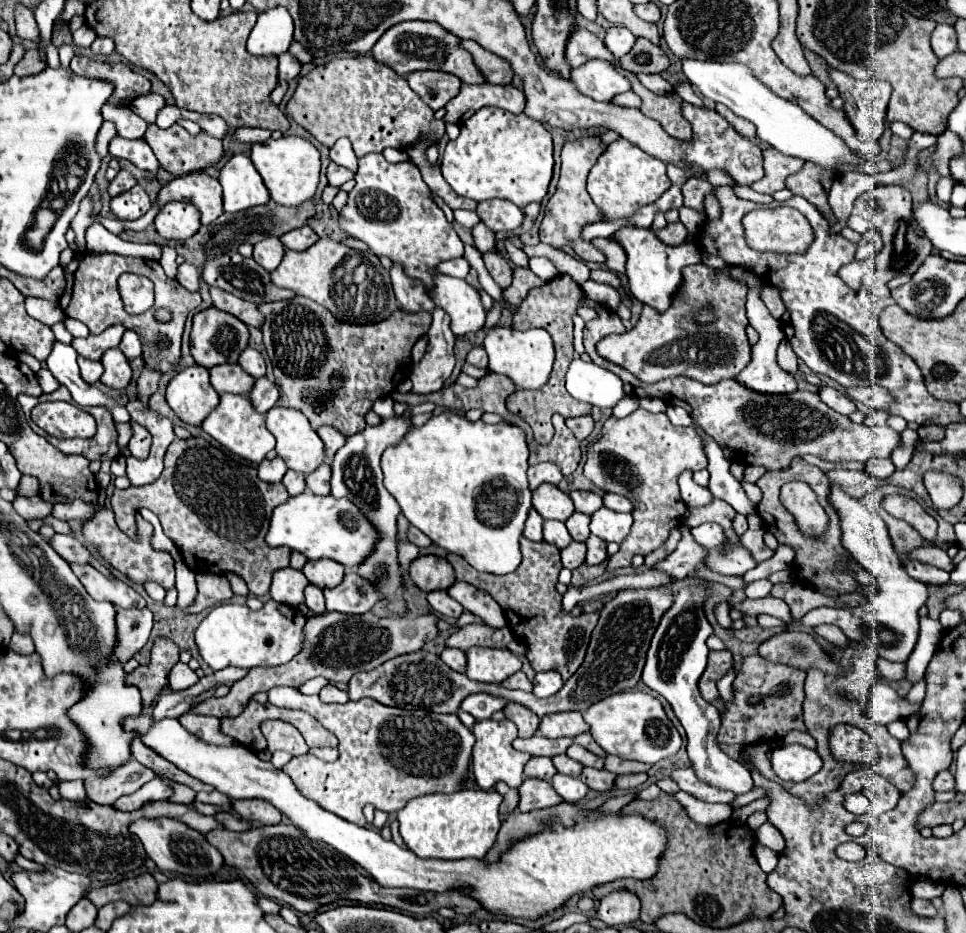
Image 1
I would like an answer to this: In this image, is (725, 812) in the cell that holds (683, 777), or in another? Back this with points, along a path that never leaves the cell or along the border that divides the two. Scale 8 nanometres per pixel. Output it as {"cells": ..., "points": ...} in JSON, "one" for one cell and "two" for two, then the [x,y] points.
{"cells":"two","points":[[680,791],[688,792],[689,794],[692,794],[694,797],[697,797],[699,800],[702,800],[703,802],[729,803],[731,805]]}

